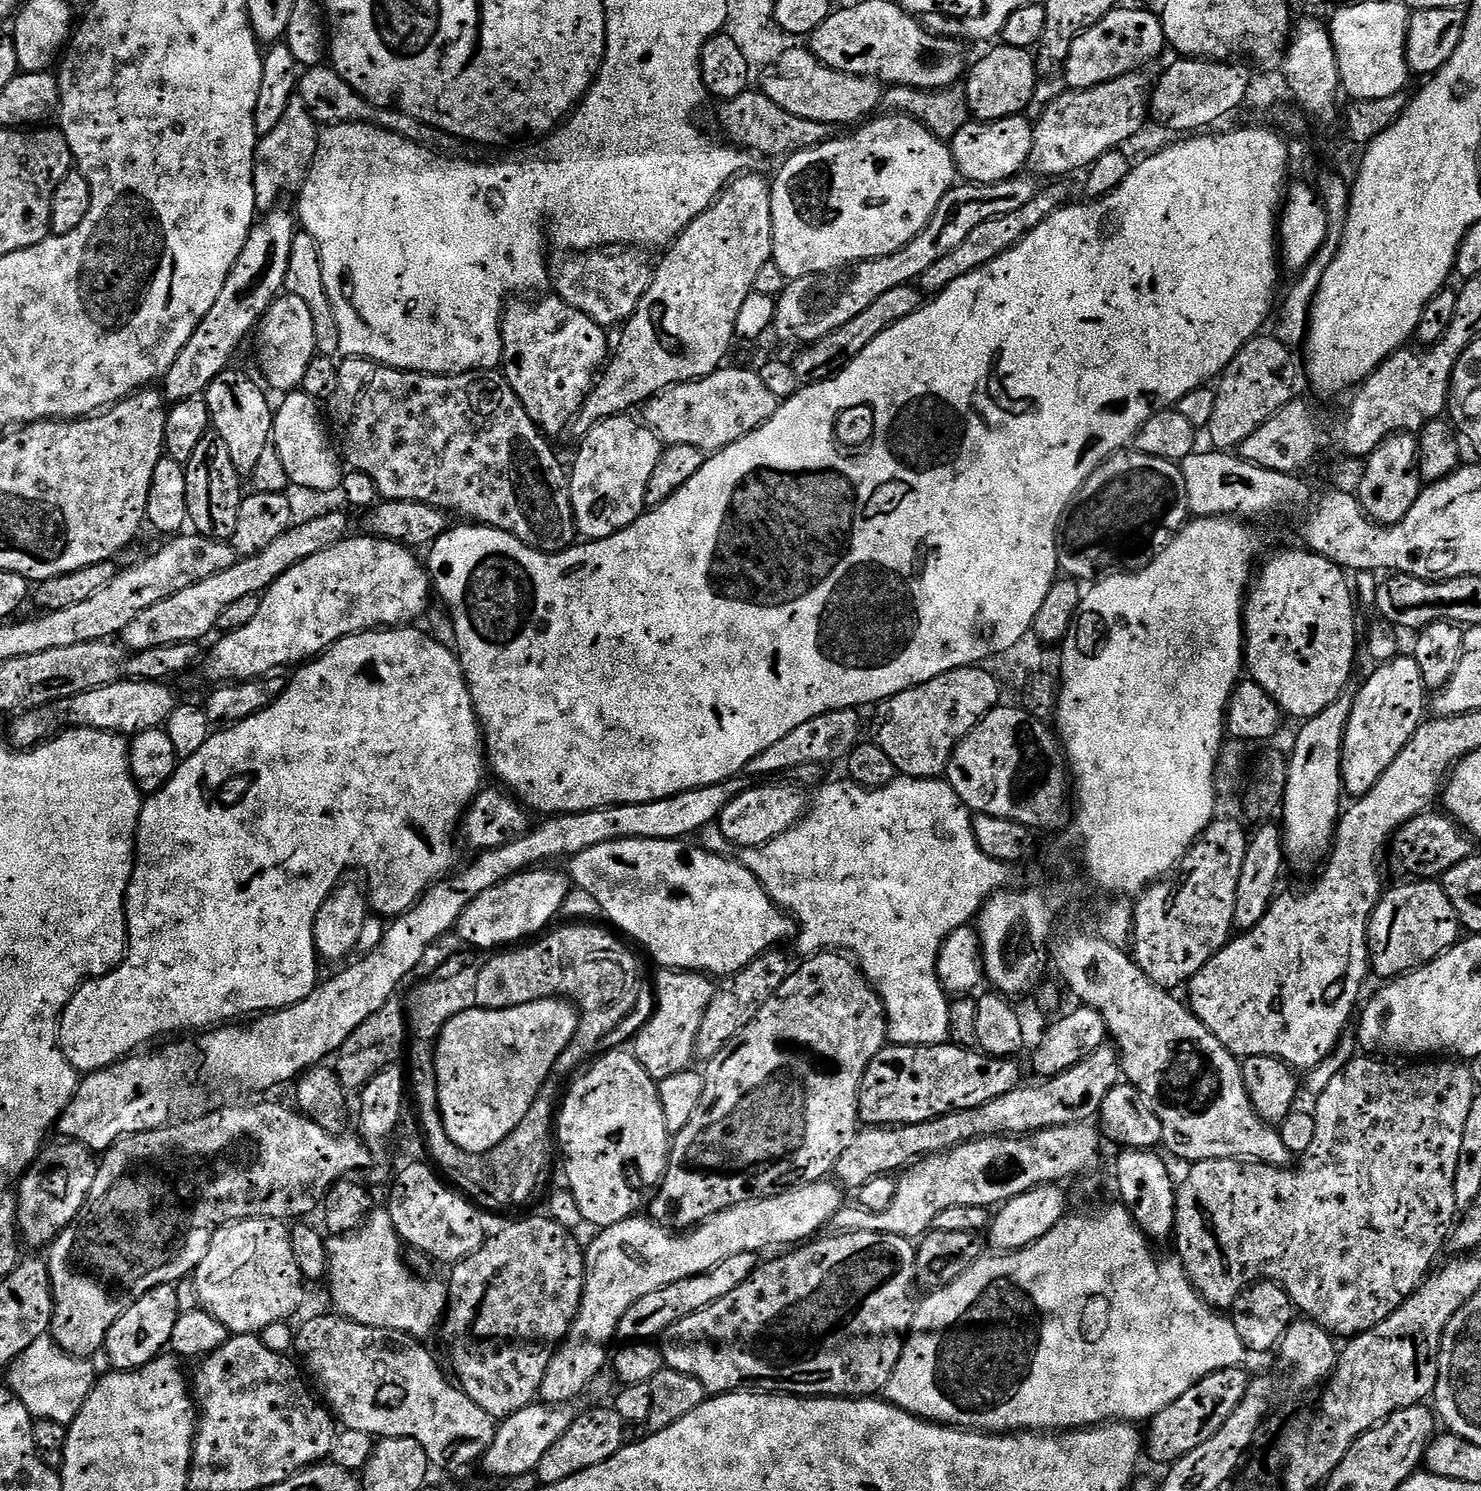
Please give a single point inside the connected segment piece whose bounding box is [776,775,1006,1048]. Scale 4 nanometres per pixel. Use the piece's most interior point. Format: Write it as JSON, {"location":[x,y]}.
{"location":[890,872]}

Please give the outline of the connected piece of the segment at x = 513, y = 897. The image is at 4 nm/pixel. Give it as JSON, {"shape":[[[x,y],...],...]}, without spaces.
{"shape":[[[507,880],[468,906],[462,918],[464,922],[469,923],[469,926],[462,922],[456,928],[463,943],[475,949],[494,948],[492,950],[496,950],[510,946],[519,943],[518,940],[524,936],[541,933],[544,930],[542,928],[557,914],[560,908],[560,896],[556,887],[536,884],[532,890],[526,890],[512,884],[514,883]]]}

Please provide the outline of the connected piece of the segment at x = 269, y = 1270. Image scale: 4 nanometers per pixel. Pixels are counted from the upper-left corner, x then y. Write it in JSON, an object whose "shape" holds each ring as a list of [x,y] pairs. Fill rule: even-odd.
{"shape":[[[268,1217],[229,1221],[219,1225],[207,1244],[202,1265],[192,1271],[199,1307],[233,1335],[255,1335],[296,1313],[306,1302],[306,1281],[294,1256],[291,1229],[283,1220]]]}

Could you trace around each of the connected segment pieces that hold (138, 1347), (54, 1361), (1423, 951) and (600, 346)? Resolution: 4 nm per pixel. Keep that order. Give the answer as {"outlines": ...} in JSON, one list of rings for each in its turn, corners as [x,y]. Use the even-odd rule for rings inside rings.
{"outlines":[[[[160,1282],[144,1296],[140,1296],[110,1326],[104,1339],[103,1355],[108,1355],[111,1367],[118,1372],[133,1372],[135,1368],[145,1368],[167,1349],[171,1342],[174,1326],[182,1313],[180,1296],[171,1288],[171,1283]]],[[[46,1335],[35,1340],[21,1356],[7,1365],[6,1384],[37,1421],[49,1420],[52,1424],[67,1426],[82,1410],[92,1392],[92,1385],[98,1379],[97,1373],[92,1373],[88,1364],[91,1363],[87,1359],[62,1351],[51,1335]]],[[[1439,881],[1410,883],[1387,891],[1387,899],[1396,900],[1396,908],[1379,911],[1374,922],[1372,970],[1385,980],[1397,979],[1400,974],[1421,969],[1439,959],[1442,952],[1455,944],[1462,928],[1455,906]]],[[[551,298],[544,300],[541,304],[524,304],[521,308],[512,308],[503,313],[502,320],[502,373],[509,380],[509,386],[518,394],[526,414],[536,424],[536,427],[560,428],[564,420],[573,423],[580,412],[584,403],[580,401],[580,392],[584,392],[584,384],[590,388],[593,384],[588,380],[591,376],[594,380],[598,374],[593,372],[592,368],[600,372],[603,360],[608,356],[608,338],[606,335],[600,335],[596,340],[598,332],[602,326],[594,322],[586,314],[579,312],[574,306],[570,306],[565,300]],[[536,380],[548,380],[552,384],[552,392],[544,388],[544,384],[536,384]]]]}

